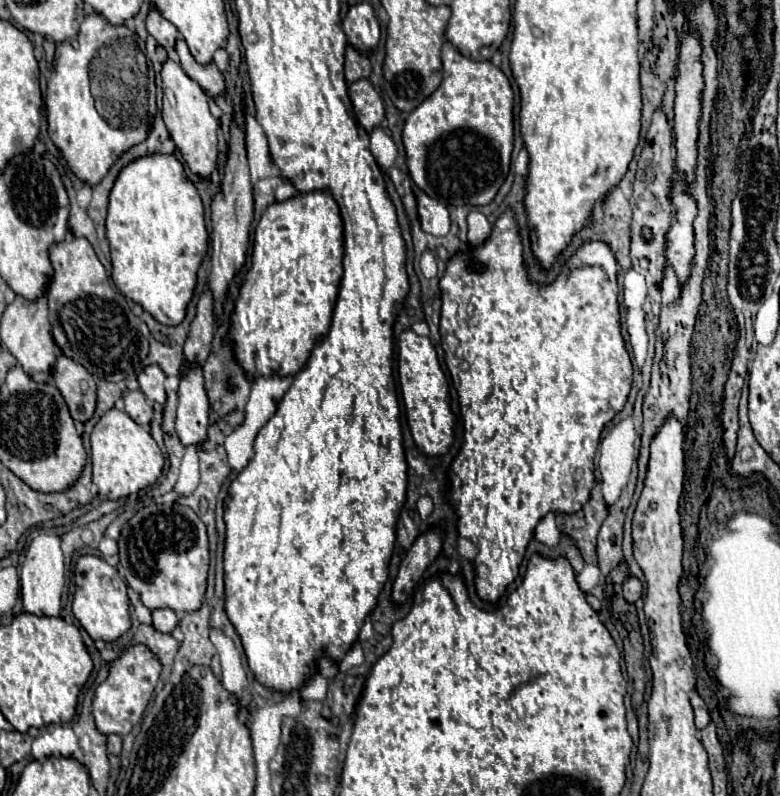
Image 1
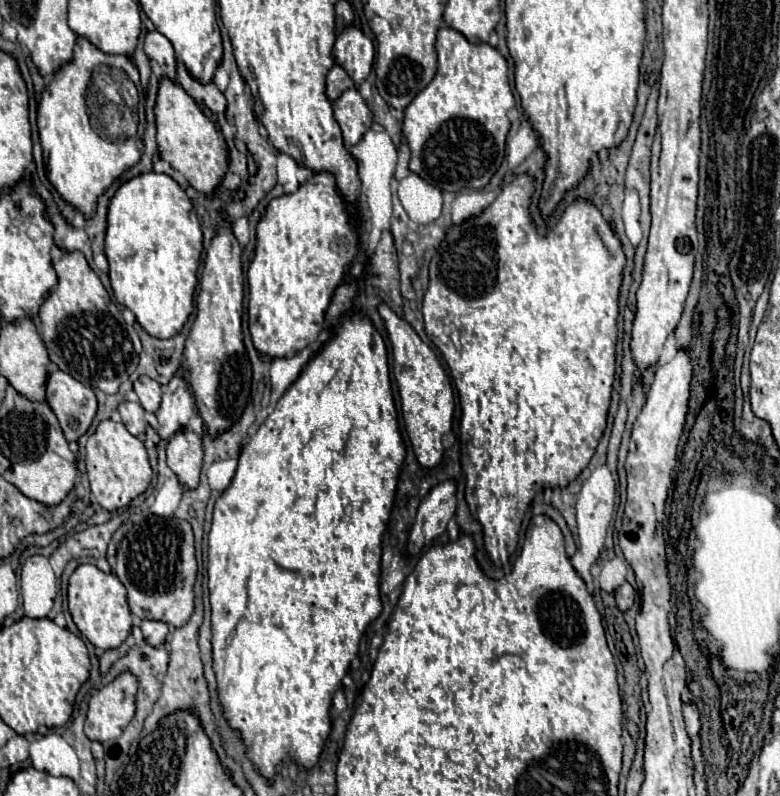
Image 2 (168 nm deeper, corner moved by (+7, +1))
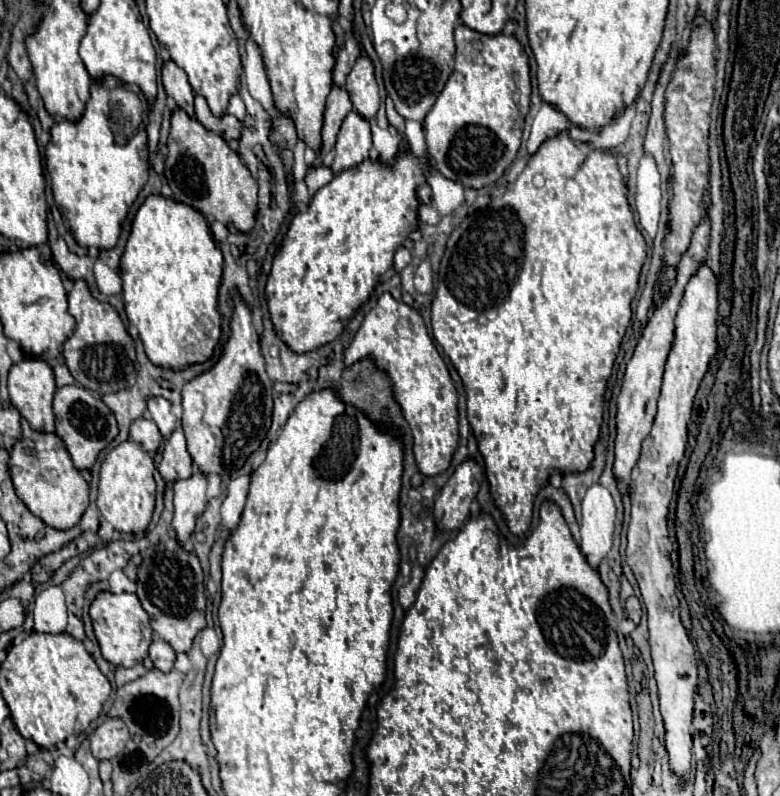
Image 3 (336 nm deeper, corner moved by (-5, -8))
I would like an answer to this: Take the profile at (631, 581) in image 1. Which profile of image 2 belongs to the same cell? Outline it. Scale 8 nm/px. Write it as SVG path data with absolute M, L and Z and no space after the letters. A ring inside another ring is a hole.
M623 583L617 591L615 591L615 601L617 601L617 607L619 611L627 611L631 605L633 605L633 587L629 583Z

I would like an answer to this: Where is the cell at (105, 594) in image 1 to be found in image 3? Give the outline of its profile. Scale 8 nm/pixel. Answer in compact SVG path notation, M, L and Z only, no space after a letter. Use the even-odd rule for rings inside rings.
M99 592L91 606L89 606L89 616L93 620L93 632L99 642L101 654L105 660L109 660L115 666L135 666L141 662L149 650L149 644L153 640L153 630L149 626L149 616L141 608L139 598L131 592L123 594L113 594L113 592Z

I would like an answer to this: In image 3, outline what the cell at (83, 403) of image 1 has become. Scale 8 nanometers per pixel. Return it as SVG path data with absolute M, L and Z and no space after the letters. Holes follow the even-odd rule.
M79 386L59 388L53 398L53 412L55 412L55 424L57 424L55 432L67 444L67 450L77 470L91 468L97 454L103 448L107 448L111 440L117 436L117 422L113 412L99 398L93 398L85 388L79 388Z

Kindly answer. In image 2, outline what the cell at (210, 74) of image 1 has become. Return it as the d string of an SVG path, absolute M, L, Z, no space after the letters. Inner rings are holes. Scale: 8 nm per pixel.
M177 61L177 83L183 87L183 91L195 99L195 103L199 105L199 109L205 109L209 113L223 113L227 107L225 95L215 87L215 83L209 85L197 85L197 81L193 81L193 77L189 77L185 65L181 65L181 61Z

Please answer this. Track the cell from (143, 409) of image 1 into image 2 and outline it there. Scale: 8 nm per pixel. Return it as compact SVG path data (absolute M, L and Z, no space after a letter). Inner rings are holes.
M123 401L119 405L119 415L123 419L123 425L127 427L127 431L131 435L141 435L145 433L147 429L147 421L145 421L145 409L139 405L139 403L129 403L129 401Z

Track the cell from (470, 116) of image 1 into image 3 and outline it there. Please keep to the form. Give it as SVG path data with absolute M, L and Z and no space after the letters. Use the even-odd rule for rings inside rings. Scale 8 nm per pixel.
M463 24L455 28L455 70L449 76L445 88L437 96L433 108L427 112L423 126L425 126L425 138L429 156L433 162L433 168L455 182L461 182L465 188L485 188L489 184L495 184L505 168L513 162L523 134L525 116L529 112L529 96L531 96L531 76L529 76L529 58L523 52L521 44L513 36L497 34L497 36L485 36L479 34ZM469 56L483 56L481 64L469 62Z

